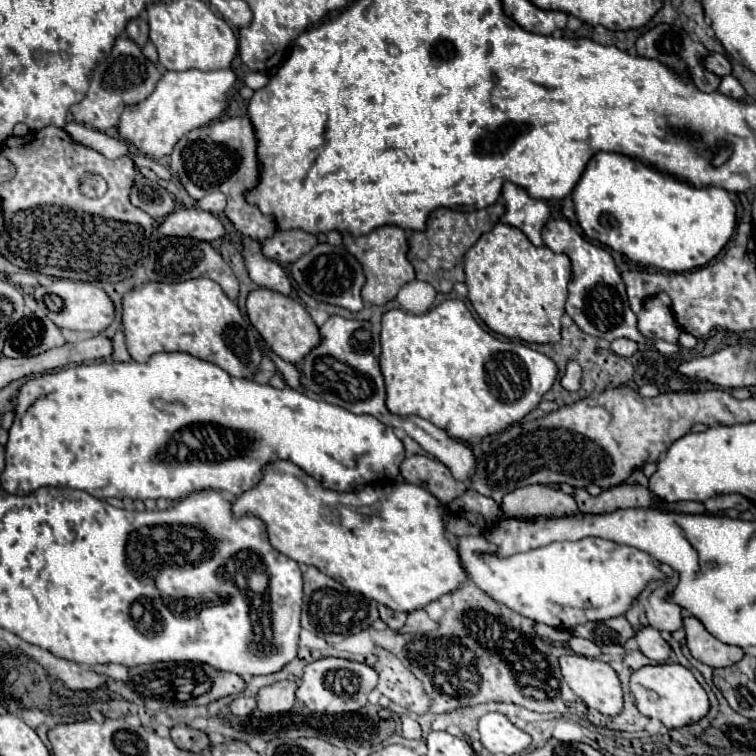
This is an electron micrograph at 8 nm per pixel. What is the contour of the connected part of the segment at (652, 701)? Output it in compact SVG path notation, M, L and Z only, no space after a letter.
M679 663L647 665L631 675L631 693L635 695L637 709L653 719L659 719L667 729L679 729L697 723L709 713L709 697L699 685L695 675Z

